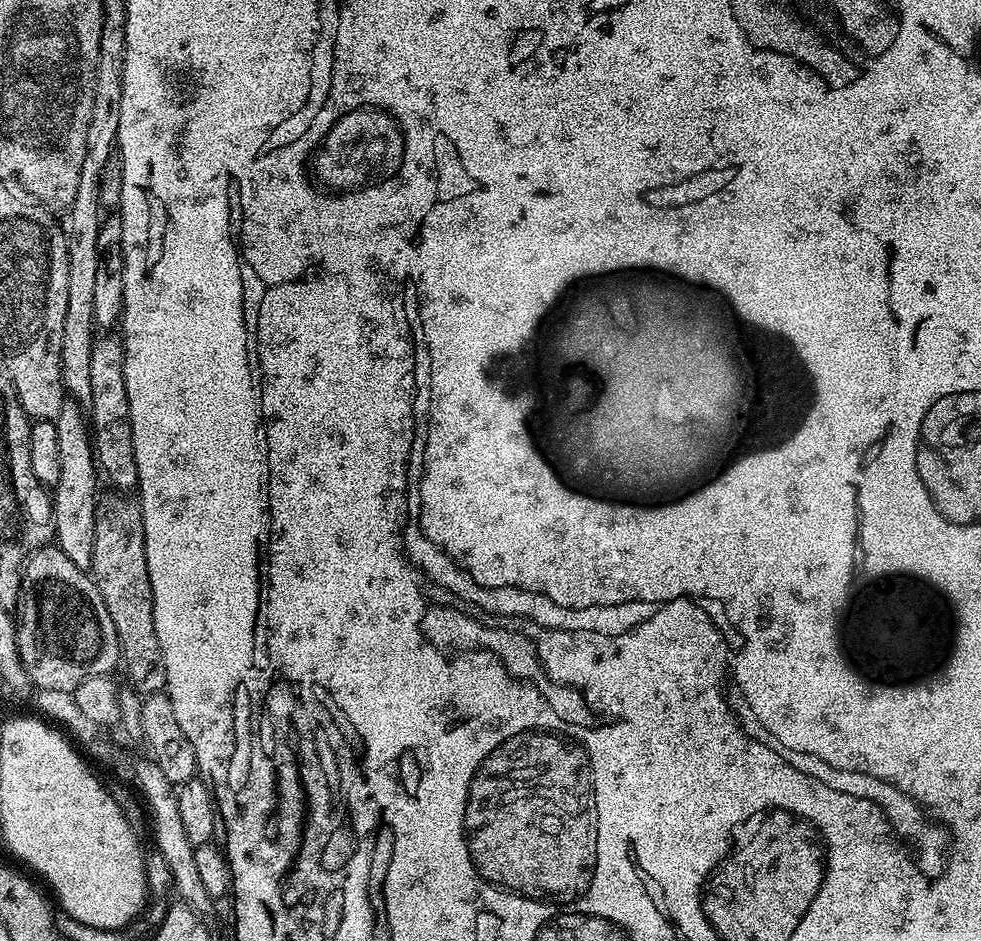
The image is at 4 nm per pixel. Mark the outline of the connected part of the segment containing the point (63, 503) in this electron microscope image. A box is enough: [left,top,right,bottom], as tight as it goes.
[51,398,98,570]

